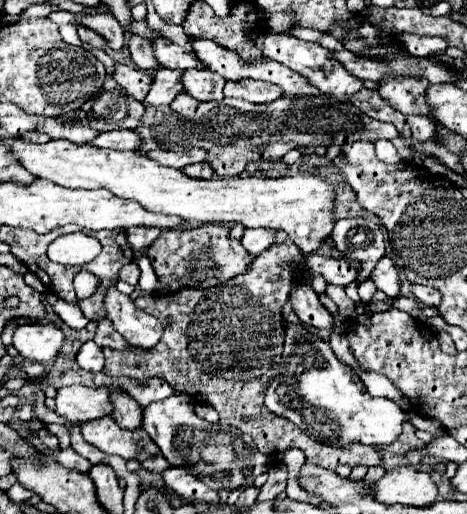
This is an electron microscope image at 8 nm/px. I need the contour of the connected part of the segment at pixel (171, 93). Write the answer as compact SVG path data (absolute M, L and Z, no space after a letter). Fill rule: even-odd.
M162 68L156 72L156 78L152 82L152 88L150 88L148 98L144 100L143 105L146 107L148 104L154 104L154 106L170 104L178 96L178 92L184 92L182 70Z

